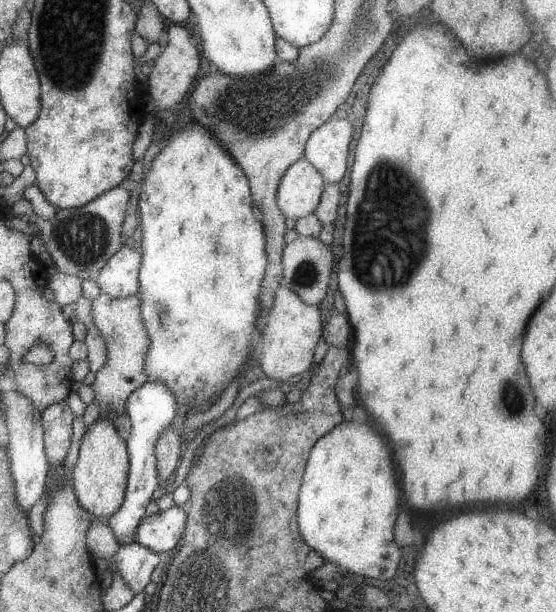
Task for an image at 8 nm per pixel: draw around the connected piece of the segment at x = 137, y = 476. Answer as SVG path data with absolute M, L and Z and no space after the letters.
M144 382L126 398L126 416L130 422L128 435L125 441L125 450L128 456L127 480L123 502L120 508L105 520L107 526L112 530L118 545L126 546L133 544L136 528L139 527L144 517L146 504L152 501L152 492L159 484L156 480L156 466L154 448L158 436L174 418L176 412L176 401L172 392L160 384L160 382Z

